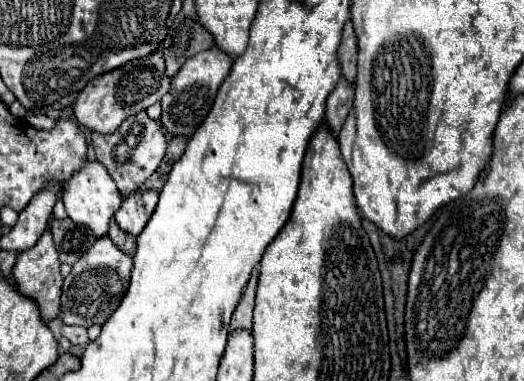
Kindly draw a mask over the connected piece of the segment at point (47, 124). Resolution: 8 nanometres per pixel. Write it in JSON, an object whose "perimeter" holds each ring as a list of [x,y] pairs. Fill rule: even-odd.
{"perimeter":[[[28,112],[26,120],[37,130],[51,130],[56,124],[55,120],[39,112]]]}

